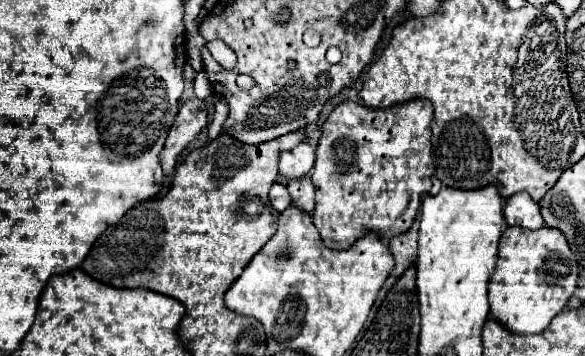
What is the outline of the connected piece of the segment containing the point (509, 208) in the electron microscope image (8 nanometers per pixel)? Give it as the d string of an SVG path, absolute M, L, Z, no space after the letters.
M516 193L506 201L504 219L510 227L524 227L524 229L540 229L544 227L544 219L540 215L540 205L530 199L528 193Z

